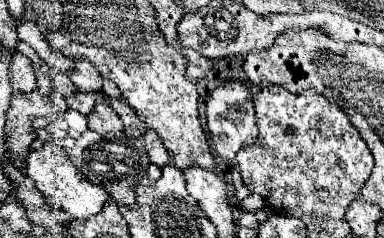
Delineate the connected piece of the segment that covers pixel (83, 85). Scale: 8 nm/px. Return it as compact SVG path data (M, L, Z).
M75 61L75 71L67 73L69 79L73 81L73 85L79 91L91 91L91 93L101 93L103 81L99 79L99 71L95 67L91 67L91 63L85 61Z

